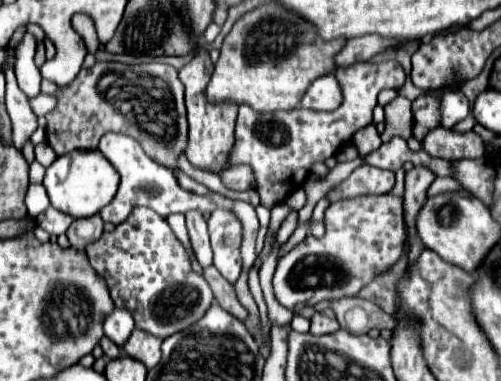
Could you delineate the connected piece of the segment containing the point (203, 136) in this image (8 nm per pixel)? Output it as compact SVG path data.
M199 49L197 57L191 59L181 71L179 79L185 83L185 105L187 105L187 121L189 121L189 139L187 139L187 149L185 155L191 161L193 167L203 169L207 173L221 175L229 167L229 153L233 149L235 137L235 117L237 117L237 107L235 105L209 105L205 101L205 85L209 83L213 75L213 63L209 59L209 53L205 49Z

